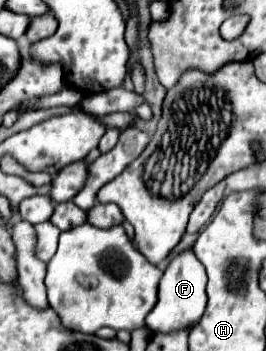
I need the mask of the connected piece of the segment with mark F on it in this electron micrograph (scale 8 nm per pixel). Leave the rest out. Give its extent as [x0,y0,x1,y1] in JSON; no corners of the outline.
[147,248,207,332]

